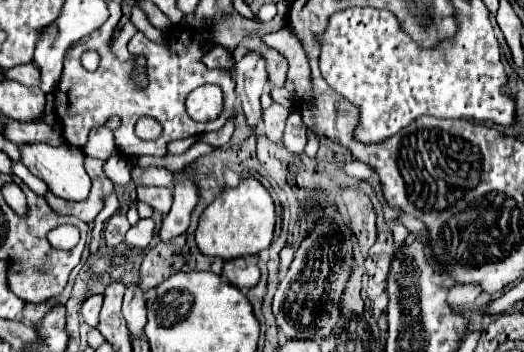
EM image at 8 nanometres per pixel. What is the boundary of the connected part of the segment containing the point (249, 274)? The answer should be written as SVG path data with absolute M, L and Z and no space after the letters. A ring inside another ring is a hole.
M234 259L232 263L224 263L222 277L240 291L250 291L260 281L260 269L258 265L246 265L244 259Z

